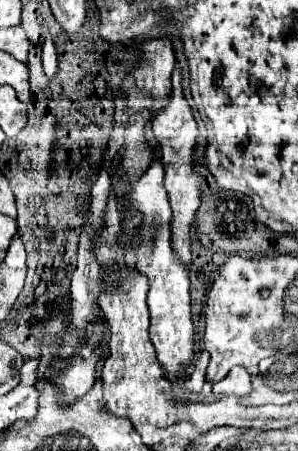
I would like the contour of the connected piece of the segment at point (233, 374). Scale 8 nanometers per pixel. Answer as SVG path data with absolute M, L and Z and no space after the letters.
M234 367L222 381L214 383L214 393L218 395L248 395L252 391L250 387L250 381L252 381L252 375L246 371L246 369L240 369L240 367Z

